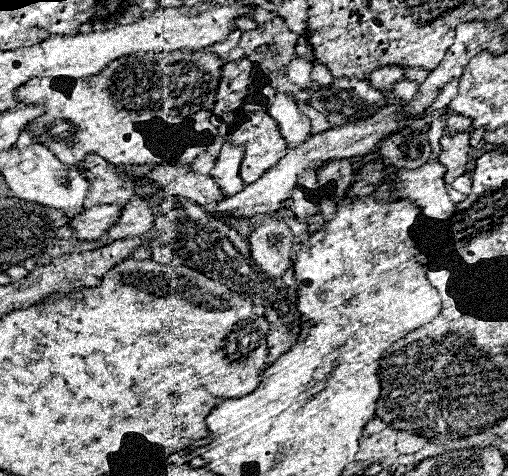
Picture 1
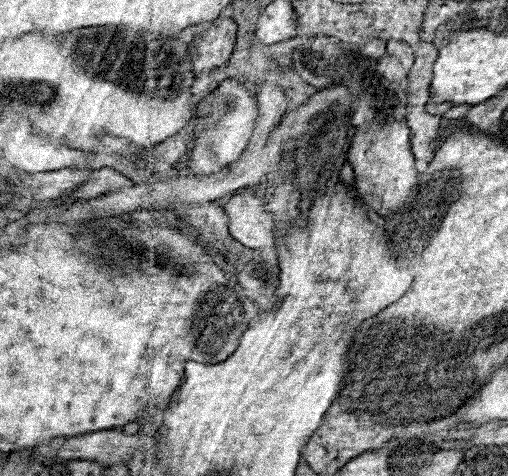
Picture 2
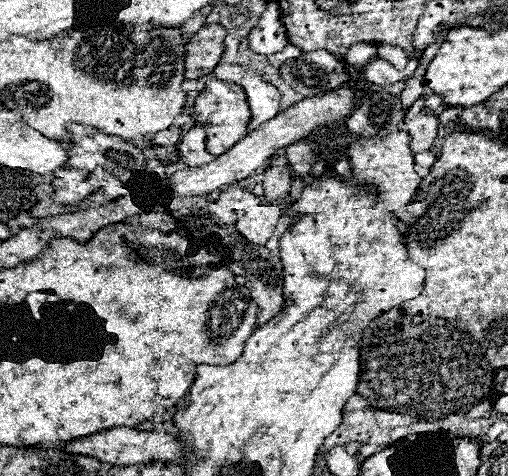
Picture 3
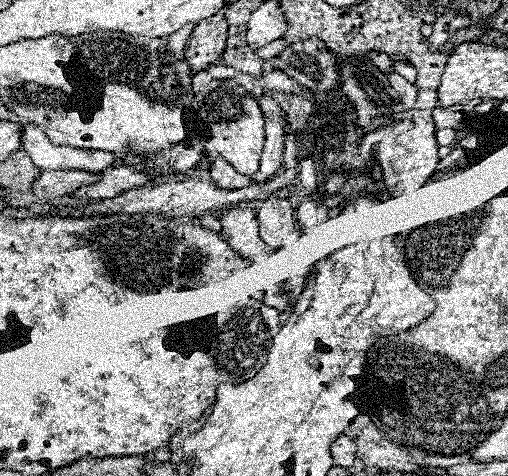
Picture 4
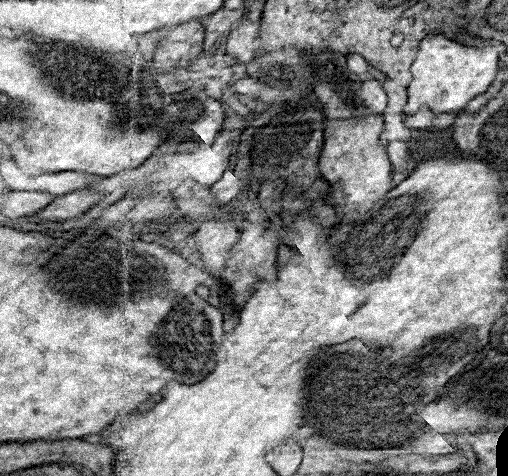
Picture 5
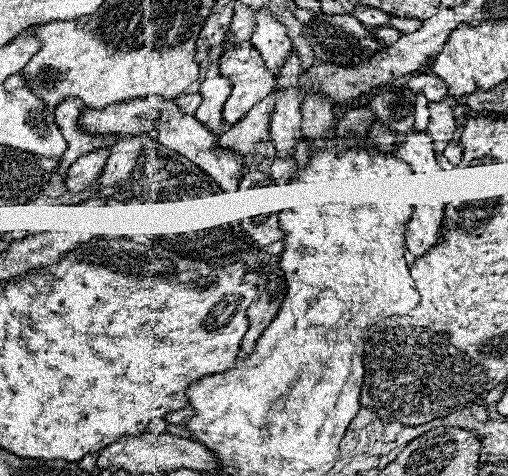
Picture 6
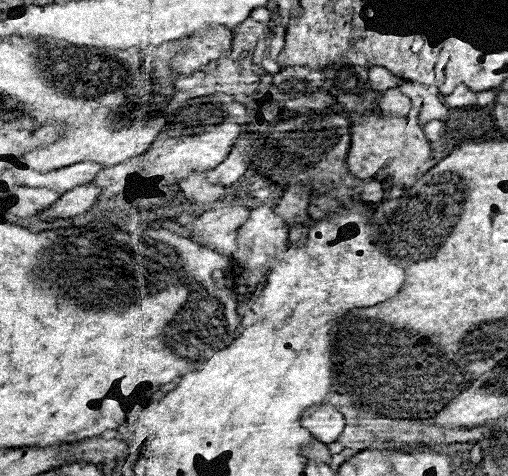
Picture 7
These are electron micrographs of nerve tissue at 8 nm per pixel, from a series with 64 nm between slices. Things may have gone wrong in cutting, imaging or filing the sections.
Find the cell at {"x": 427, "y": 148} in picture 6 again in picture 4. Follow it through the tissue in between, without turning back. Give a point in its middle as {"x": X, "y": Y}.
{"x": 406, "y": 144}

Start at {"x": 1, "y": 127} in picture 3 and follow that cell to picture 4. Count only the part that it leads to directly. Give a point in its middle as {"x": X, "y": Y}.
{"x": 49, "y": 157}

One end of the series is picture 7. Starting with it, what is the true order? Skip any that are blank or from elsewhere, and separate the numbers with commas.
7, 5, 4, 2, 3, 1, 6

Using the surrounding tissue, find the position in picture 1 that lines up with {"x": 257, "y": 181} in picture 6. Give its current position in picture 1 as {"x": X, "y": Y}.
{"x": 276, "y": 229}

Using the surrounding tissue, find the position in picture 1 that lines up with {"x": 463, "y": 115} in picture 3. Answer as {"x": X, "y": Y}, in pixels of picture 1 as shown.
{"x": 491, "y": 138}

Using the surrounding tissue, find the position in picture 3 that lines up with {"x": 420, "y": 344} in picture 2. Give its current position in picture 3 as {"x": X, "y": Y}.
{"x": 430, "y": 344}

